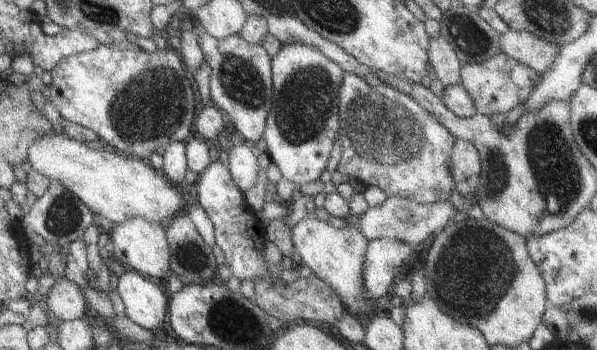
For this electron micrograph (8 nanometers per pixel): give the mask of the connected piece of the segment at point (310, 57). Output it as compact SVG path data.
M299 43L282 45L277 55L273 55L270 61L272 93L262 135L262 139L267 144L267 151L262 159L264 162L273 163L283 180L302 186L319 179L329 159L335 133L338 133L337 85L339 85L341 73L344 72L341 67L331 63L325 55L321 55L315 47L299 45Z

